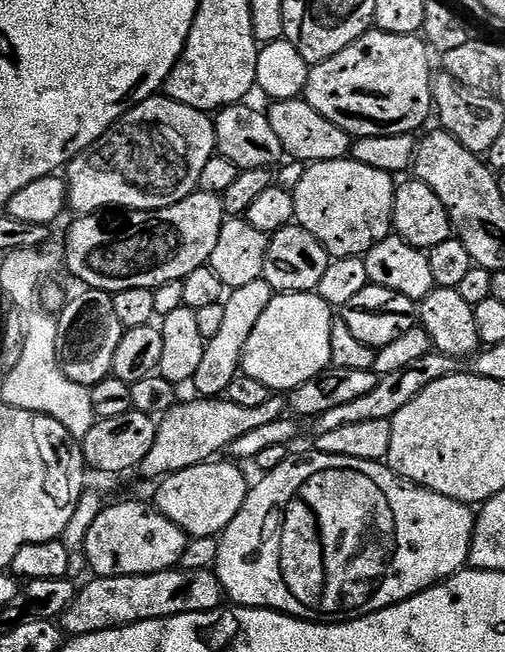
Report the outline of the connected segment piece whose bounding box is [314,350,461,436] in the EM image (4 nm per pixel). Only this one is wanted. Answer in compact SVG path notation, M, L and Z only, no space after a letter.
M435 350L427 352L425 356L418 358L418 362L410 362L410 366L402 366L402 370L394 370L394 374L379 377L370 394L364 395L363 398L354 398L354 402L346 402L346 406L334 406L334 410L326 410L326 414L315 417L315 435L330 434L330 430L339 430L342 426L354 426L354 422L391 420L394 414L398 414L398 410L402 410L402 406L418 398L418 394L422 394L426 386L447 376L457 375L461 371L460 364L461 361L455 356L447 356Z

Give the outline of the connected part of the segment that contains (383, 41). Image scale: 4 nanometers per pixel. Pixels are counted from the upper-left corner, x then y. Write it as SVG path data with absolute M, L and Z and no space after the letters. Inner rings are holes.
M369 30L354 41L346 50L334 54L326 62L315 65L309 71L308 84L304 87L303 99L318 114L322 114L334 126L346 130L349 136L407 136L419 133L419 128L433 115L432 86L434 71L430 48L419 35L399 36L379 30Z

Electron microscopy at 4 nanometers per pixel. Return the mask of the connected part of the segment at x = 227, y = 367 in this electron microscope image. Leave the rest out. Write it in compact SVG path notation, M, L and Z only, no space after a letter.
M263 278L250 282L247 286L233 288L227 293L223 301L226 315L222 327L218 329L218 334L214 334L214 338L205 343L202 363L198 366L194 381L197 397L220 398L227 393L230 382L241 371L240 360L244 357L246 342L250 342L250 334L254 334L258 318L266 314L266 306L270 306L273 295L272 287Z

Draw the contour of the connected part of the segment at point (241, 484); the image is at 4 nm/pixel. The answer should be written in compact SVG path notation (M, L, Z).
M220 462L190 466L186 470L172 472L159 481L160 489L156 492L154 507L188 533L189 537L219 537L228 529L230 522L234 522L238 510L242 510L248 497L250 480L244 477L240 469L243 467L236 462L216 463Z

